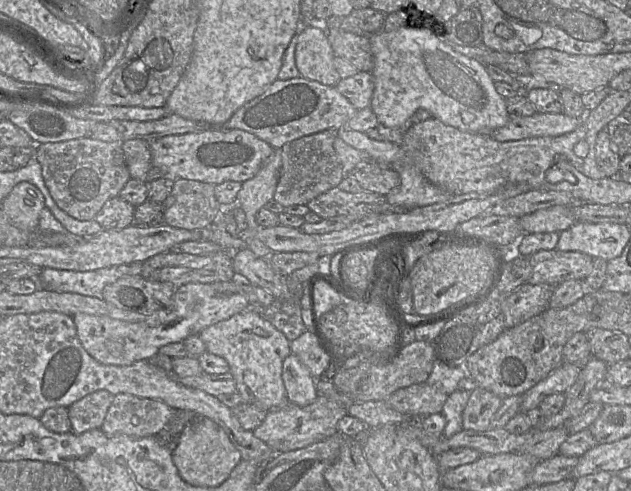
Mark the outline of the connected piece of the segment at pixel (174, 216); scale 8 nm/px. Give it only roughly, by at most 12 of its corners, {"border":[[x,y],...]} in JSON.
{"border":[[177,178],[164,223],[202,229],[220,210],[215,185]]}

